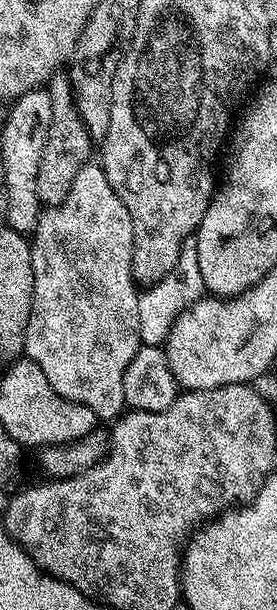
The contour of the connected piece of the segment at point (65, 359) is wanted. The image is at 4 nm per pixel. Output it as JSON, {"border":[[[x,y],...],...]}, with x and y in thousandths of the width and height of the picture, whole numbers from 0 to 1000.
{"border":[[[310,269],[289,277],[282,289],[267,289],[267,302],[253,302],[253,315],[238,321],[238,328],[224,328],[206,338],[162,343],[148,349],[130,369],[130,382],[112,385],[116,431],[123,433],[123,492],[108,511],[108,531],[94,538],[87,580],[123,597],[137,597],[137,603],[152,603],[166,623],[181,623],[181,636],[195,636],[195,643],[209,643],[209,649],[325,669],[325,675],[339,675],[350,687],[394,685],[394,689],[415,689],[455,672],[444,649],[444,616],[455,611],[455,603],[469,598],[469,590],[484,589],[487,579],[505,574],[513,566],[505,539],[498,538],[498,492],[505,482],[498,480],[498,464],[477,457],[484,374],[469,361],[469,348],[455,348],[455,334],[440,334],[426,315],[412,315],[397,295],[383,295],[372,270],[332,270]]]}

